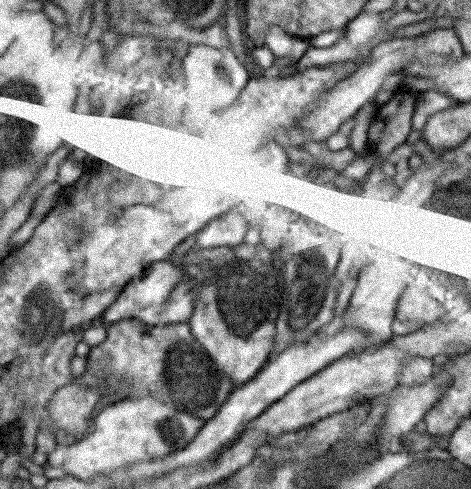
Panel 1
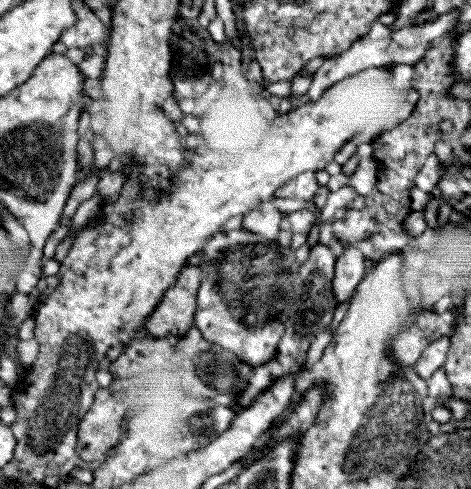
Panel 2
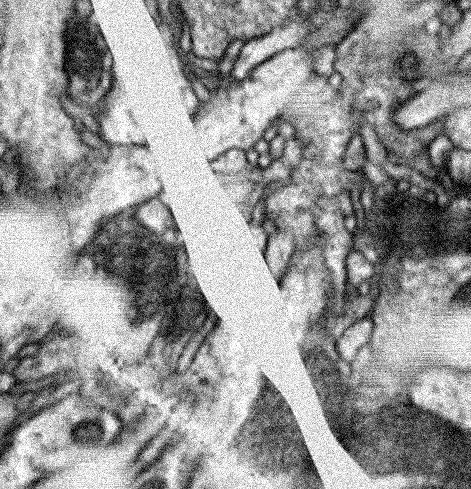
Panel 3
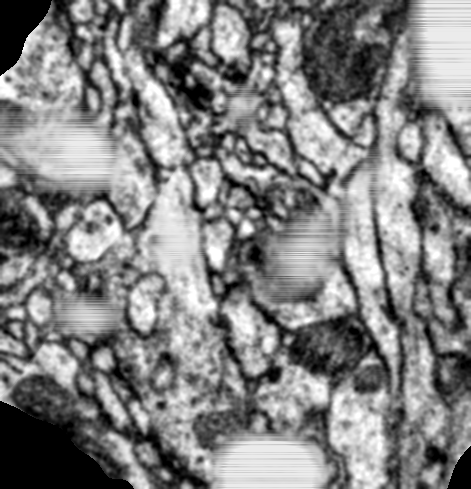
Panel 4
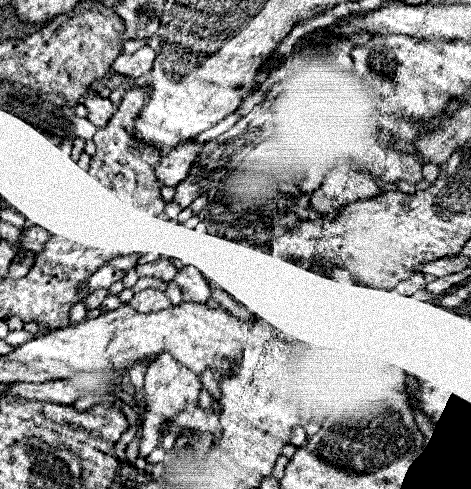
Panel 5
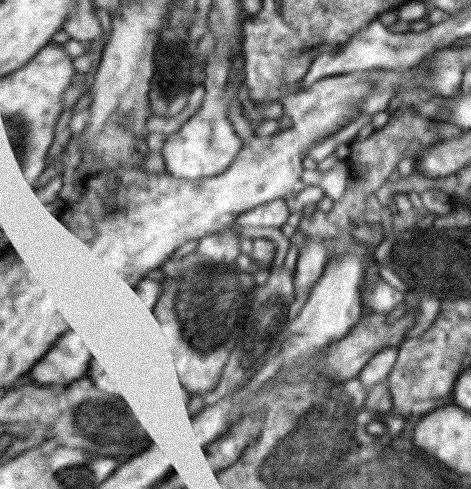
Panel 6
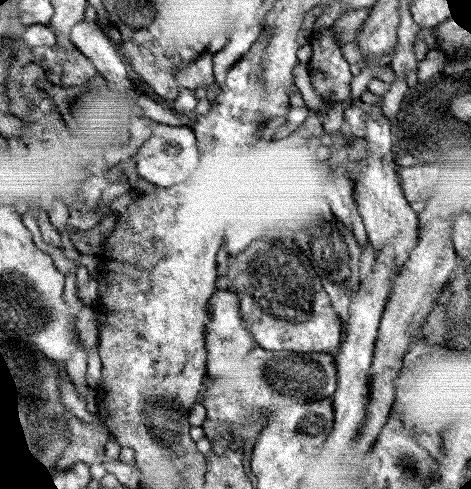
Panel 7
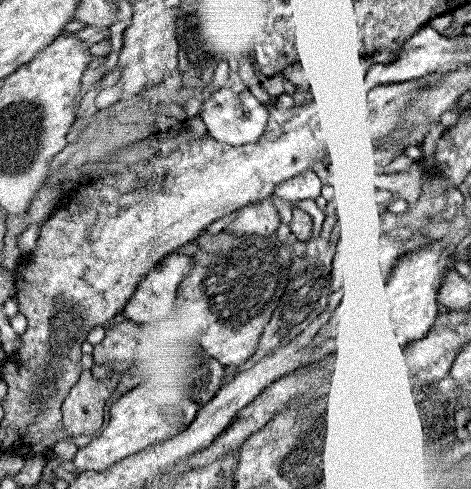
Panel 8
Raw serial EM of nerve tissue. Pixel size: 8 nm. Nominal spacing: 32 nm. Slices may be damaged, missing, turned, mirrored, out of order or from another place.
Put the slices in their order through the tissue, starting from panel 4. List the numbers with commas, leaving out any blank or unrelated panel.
4, 1, 7, 8, 6, 2, 3, 5

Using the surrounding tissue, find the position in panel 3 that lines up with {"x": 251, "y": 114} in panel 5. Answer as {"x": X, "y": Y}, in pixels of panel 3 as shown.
{"x": 175, "y": 359}

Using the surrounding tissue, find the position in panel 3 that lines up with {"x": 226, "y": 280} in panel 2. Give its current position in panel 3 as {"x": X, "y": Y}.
{"x": 116, "y": 272}

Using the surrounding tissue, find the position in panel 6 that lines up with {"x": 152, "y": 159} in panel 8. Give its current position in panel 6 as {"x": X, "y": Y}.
{"x": 115, "y": 189}

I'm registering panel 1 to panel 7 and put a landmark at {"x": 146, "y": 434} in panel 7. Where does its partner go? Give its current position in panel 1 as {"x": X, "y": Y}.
{"x": 16, "y": 321}

